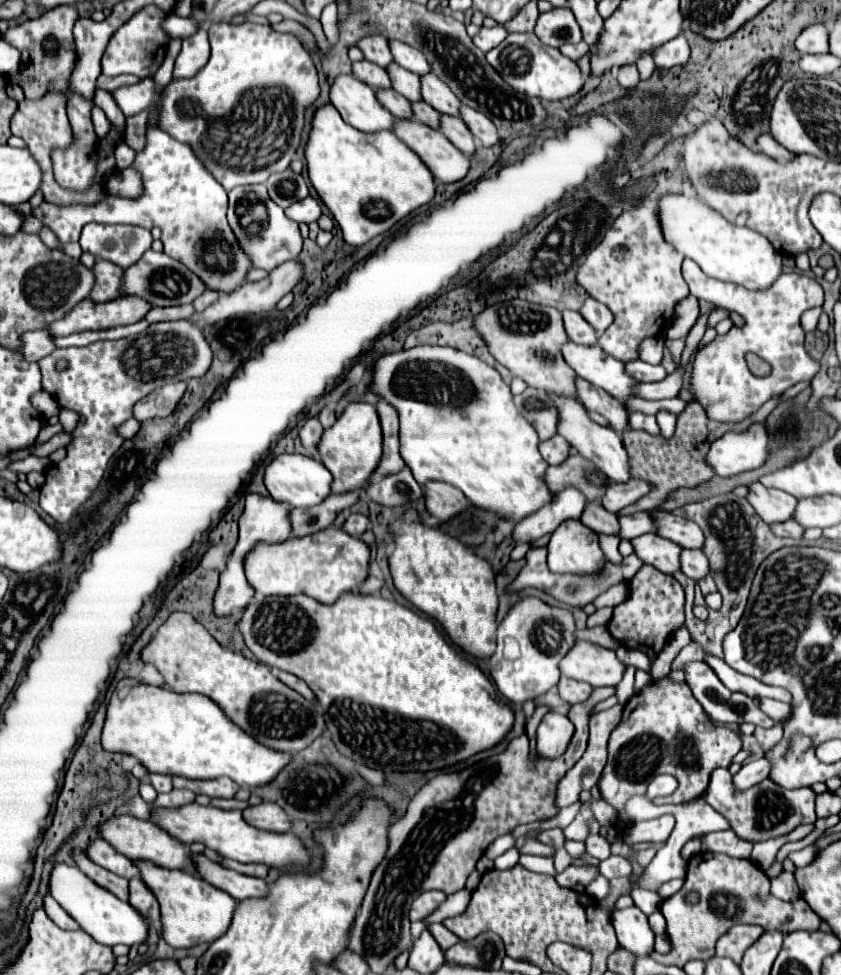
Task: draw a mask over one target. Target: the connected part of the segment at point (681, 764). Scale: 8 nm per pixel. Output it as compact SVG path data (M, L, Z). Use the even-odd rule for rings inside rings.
M665 677L633 695L623 707L621 723L609 737L609 761L597 787L601 797L617 811L617 821L627 825L625 803L635 795L645 795L653 775L669 773L679 781L673 803L693 801L705 793L711 771L715 767L729 767L741 747L741 735L729 727L715 725L687 683L671 683ZM685 739L693 743L685 743Z

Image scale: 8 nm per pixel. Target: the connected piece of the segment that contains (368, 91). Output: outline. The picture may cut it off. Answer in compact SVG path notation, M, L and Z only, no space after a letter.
M339 75L331 85L331 103L345 123L365 133L393 131L395 117L377 101L375 91L353 75Z

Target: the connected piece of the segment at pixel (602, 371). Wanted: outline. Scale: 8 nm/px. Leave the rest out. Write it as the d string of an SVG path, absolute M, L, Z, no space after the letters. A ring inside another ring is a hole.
M569 341L563 345L563 357L581 379L587 379L595 387L601 387L623 405L629 399L637 397L635 389L639 381L625 373L623 361L605 355L599 345L583 347Z

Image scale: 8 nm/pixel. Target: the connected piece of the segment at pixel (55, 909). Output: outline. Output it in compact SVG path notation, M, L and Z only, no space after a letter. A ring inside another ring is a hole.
M51 895L45 897L45 911L47 911L47 915L49 915L61 929L71 929L71 931L81 929L73 919L69 919L69 915L63 911L63 907L61 907Z

